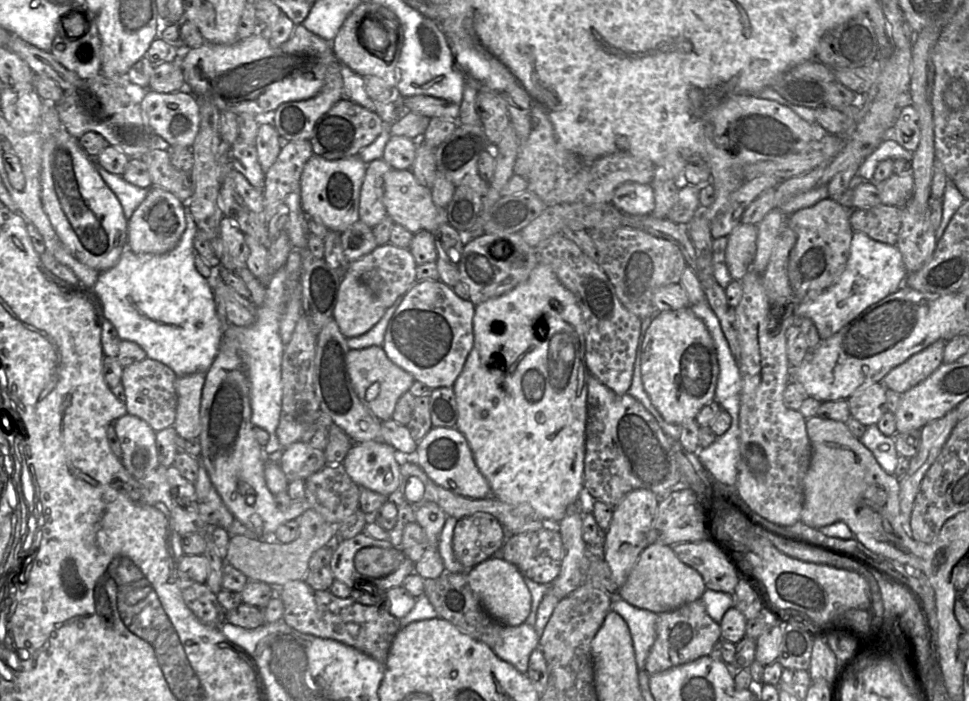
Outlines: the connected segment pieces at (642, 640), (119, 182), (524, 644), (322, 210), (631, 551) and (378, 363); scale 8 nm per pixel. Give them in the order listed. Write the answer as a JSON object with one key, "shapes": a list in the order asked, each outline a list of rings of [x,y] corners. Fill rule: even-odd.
{"shapes":[[[[612,594],[612,610],[627,623],[638,671],[645,670],[645,663],[656,639],[656,622],[658,614],[630,605],[618,594]]],[[[88,157],[94,163],[104,182],[114,192],[120,201],[124,215],[126,219],[129,220],[136,208],[147,196],[149,189],[140,188],[128,183],[121,176],[109,173],[104,168],[102,168],[101,165],[98,164],[95,157]]],[[[523,623],[515,627],[504,626],[492,650],[501,660],[526,674],[530,655],[538,647],[539,637],[535,629]]],[[[313,154],[301,175],[301,204],[306,216],[318,218],[329,230],[338,233],[343,233],[358,221],[360,190],[366,166],[358,155],[331,161]]],[[[647,489],[629,492],[613,509],[608,530],[604,533],[604,560],[608,564],[612,580],[620,589],[639,558],[648,546],[647,534],[652,526],[658,507],[658,497]]],[[[370,346],[364,349],[350,349],[347,354],[347,368],[353,388],[361,402],[381,421],[392,419],[399,398],[413,385],[415,379],[411,374],[394,364],[381,346]],[[378,383],[380,391],[377,397],[368,401],[366,393],[369,387]]]]}

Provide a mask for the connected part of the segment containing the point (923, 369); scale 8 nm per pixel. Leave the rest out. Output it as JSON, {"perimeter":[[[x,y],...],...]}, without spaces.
{"perimeter":[[[943,339],[937,340],[922,351],[912,355],[902,364],[894,367],[882,380],[882,384],[886,389],[903,394],[910,390],[920,382],[928,378],[942,363],[943,352],[946,345]]]}

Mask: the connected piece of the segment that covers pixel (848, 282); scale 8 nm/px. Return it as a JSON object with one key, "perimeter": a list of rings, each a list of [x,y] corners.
{"perimeter":[[[853,231],[847,265],[838,281],[813,300],[797,304],[792,316],[794,319],[810,319],[820,339],[826,340],[868,307],[904,286],[907,274],[901,253],[895,245],[878,242],[862,232]]]}

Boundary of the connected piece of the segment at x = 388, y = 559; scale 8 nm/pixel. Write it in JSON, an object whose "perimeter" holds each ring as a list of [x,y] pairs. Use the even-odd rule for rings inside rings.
{"perimeter":[[[366,547],[355,555],[354,566],[364,578],[382,578],[397,570],[405,559],[400,548]]]}

